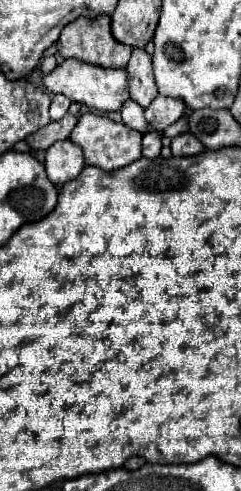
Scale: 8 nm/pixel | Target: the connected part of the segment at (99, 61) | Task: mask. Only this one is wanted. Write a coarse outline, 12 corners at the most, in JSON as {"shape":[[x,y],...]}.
{"shape":[[109,18],[75,20],[57,40],[63,58],[125,68],[119,44]]}

